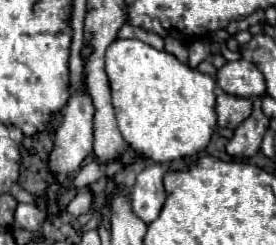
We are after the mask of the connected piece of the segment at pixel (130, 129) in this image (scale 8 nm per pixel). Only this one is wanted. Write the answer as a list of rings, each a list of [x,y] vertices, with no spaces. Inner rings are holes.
[[[115,38],[105,52],[105,72],[111,86],[111,100],[117,114],[119,130],[129,142],[129,146],[155,162],[171,162],[181,160],[185,156],[193,156],[201,152],[213,134],[215,128],[215,78],[209,74],[201,74],[193,70],[189,64],[179,62],[167,50],[157,50],[141,40],[123,40]]]

